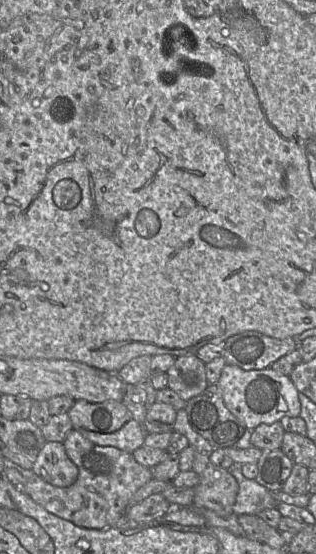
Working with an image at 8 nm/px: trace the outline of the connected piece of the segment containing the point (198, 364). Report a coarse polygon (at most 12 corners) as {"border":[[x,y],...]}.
{"border":[[196,354],[177,357],[168,387],[186,402],[209,386]]}

